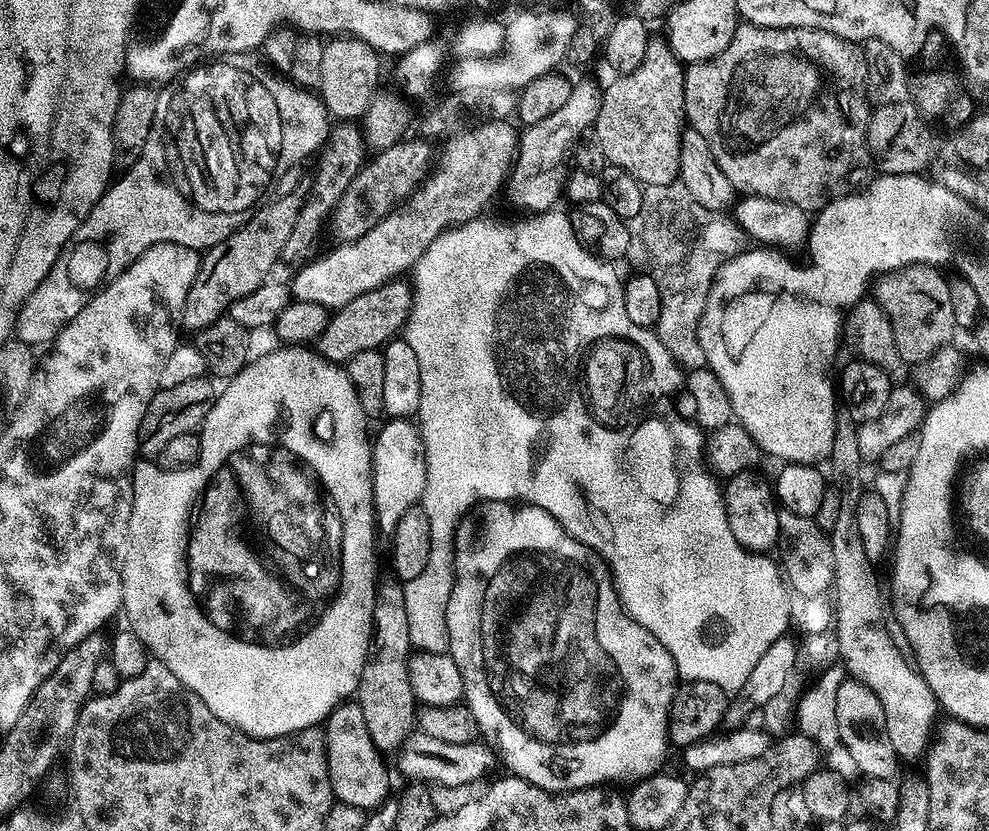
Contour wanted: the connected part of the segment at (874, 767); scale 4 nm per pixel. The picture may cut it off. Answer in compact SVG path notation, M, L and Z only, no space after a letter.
M851 678L841 679L836 699L836 713L840 744L848 751L849 758L856 763L860 774L896 780L898 757L890 742L890 734L886 734L886 714L882 710L882 702L878 702L878 694L874 694L874 690L870 690L870 686L862 682Z

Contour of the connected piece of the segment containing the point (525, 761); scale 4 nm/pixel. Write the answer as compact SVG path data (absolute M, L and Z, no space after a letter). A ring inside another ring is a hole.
M490 500L476 505L476 507L461 520L460 526L456 530L456 577L454 578L454 586L450 594L450 602L446 606L446 626L448 627L448 652L451 655L452 661L458 666L458 670L464 679L463 703L472 711L472 716L476 719L479 735L483 737L485 741L491 742L494 745L499 759L500 756L504 759L504 764L508 767L505 769L507 769L511 775L522 778L526 782L530 782L534 786L538 786L547 792L559 794L562 792L577 792L579 788L604 786L607 785L607 780L628 780L627 782L635 782L643 780L645 776L650 776L661 771L660 763L663 762L664 755L670 751L668 742L668 711L672 705L672 699L676 697L676 689L678 687L674 658L670 658L666 646L662 646L662 642L658 642L658 638L654 638L654 634L650 634L650 630L646 630L646 626L634 622L632 617L624 611L624 607L620 605L620 595L616 593L616 586L612 583L611 571L608 565L605 564L604 559L590 546L586 546L573 538L549 512L541 508L535 508L533 504L517 506L515 503L506 500Z

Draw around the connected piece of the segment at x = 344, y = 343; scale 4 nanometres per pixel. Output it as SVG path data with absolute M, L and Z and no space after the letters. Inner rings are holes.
M400 278L389 280L387 284L354 298L354 302L345 308L331 313L328 326L318 341L319 355L333 364L344 366L350 358L354 358L354 354L360 354L362 350L383 349L401 331L408 315L409 303L409 285Z

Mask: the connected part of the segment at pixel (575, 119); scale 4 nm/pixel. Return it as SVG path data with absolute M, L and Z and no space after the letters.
M577 79L570 90L570 99L555 114L550 114L550 118L542 118L538 130L519 133L516 159L506 181L506 193L518 207L528 208L524 210L548 210L562 196L566 188L564 163L567 160L569 163L570 153L581 139L579 136L595 125L598 110L602 110L603 97L604 88L601 85L596 85L592 80Z

